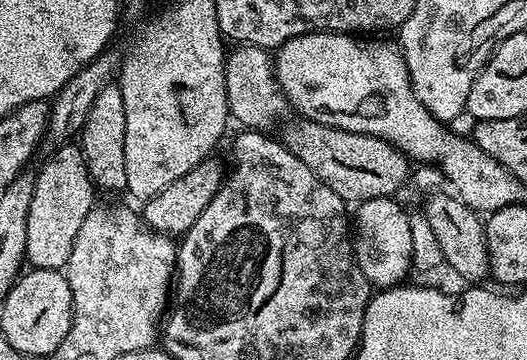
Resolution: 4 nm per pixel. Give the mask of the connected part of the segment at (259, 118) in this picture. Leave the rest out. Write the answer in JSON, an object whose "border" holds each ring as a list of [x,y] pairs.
{"border":[[[251,43],[237,44],[234,49],[225,58],[225,89],[230,117],[238,120],[245,130],[273,130],[269,128],[278,123],[277,128],[286,119],[287,101],[274,72],[274,57],[266,49]]]}

